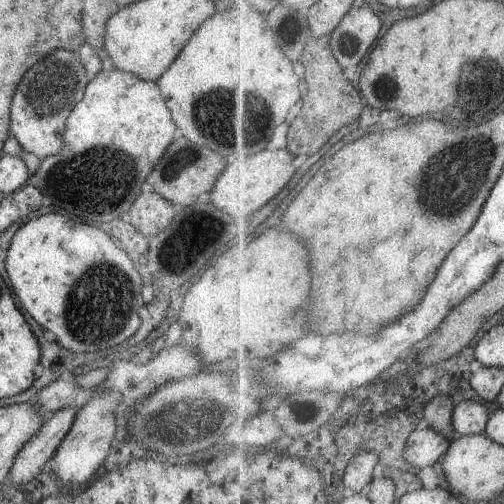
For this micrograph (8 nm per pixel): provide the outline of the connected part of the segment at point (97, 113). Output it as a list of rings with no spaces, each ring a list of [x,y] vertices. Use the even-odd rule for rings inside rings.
[[[108,67],[88,81],[88,84],[85,86],[84,96],[80,99],[80,102],[76,103],[76,106],[74,106],[72,112],[68,115],[66,130],[63,134],[65,145],[60,151],[60,154],[50,155],[41,159],[38,170],[32,178],[29,178],[28,184],[35,186],[44,196],[50,196],[50,198],[52,198],[52,204],[54,204],[56,208],[66,210],[66,212],[72,214],[72,216],[78,216],[78,218],[82,218],[82,220],[88,220],[90,224],[92,224],[92,222],[98,222],[98,224],[100,224],[100,222],[110,222],[110,220],[114,220],[114,218],[120,218],[124,212],[128,212],[132,203],[142,194],[142,184],[147,180],[154,166],[158,164],[168,146],[174,141],[174,130],[176,127],[157,81],[142,80],[131,75],[129,72]]]

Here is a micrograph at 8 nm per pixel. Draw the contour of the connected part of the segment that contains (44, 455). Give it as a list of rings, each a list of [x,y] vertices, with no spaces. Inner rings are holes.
[[[68,407],[46,417],[38,434],[27,442],[16,455],[8,476],[15,489],[22,489],[40,472],[44,464],[55,455],[56,449],[68,434],[78,407]]]

